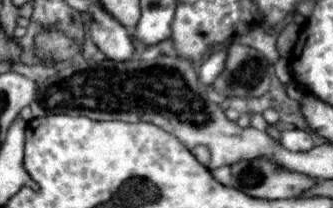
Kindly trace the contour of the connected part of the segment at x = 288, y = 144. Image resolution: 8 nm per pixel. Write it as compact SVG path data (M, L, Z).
M291 129L291 131L283 131L281 133L281 143L289 151L309 151L309 149L315 147L317 141L311 137L309 131Z

